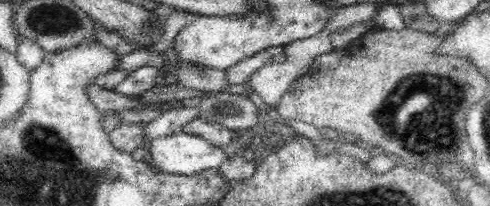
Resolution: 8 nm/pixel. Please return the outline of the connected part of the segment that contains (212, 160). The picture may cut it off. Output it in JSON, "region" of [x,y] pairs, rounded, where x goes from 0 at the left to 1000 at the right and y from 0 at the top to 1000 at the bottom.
{"region":[[[369,650],[310,670],[306,748],[341,850],[392,854],[437,825],[457,786],[457,733],[412,665]]]}

